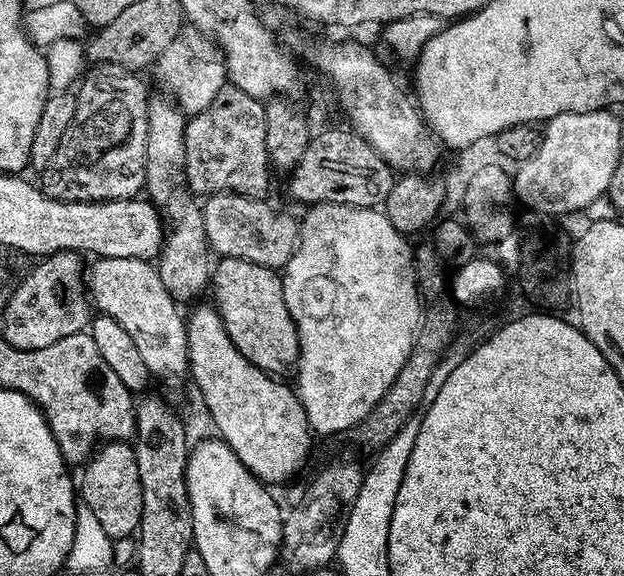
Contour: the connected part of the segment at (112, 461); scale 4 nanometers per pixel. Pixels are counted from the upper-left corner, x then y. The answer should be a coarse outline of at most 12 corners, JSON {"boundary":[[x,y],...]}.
{"boundary":[[103,441],[80,478],[81,501],[113,540],[139,529],[133,445]]}

